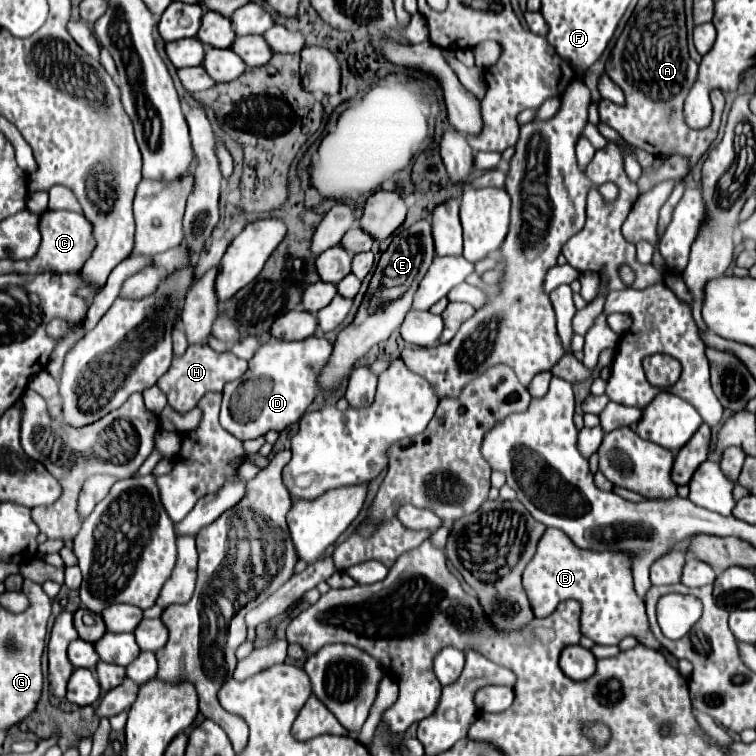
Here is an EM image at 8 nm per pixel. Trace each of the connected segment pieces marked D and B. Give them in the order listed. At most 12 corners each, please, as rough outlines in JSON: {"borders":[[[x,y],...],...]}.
{"borders":[[[332,345],[258,347],[224,387],[220,425],[240,441],[296,423]],[[546,529],[522,585],[536,617],[578,601],[594,643],[650,631],[624,553]]]}

